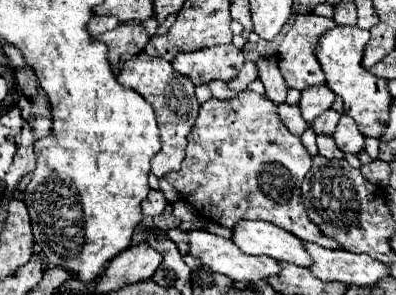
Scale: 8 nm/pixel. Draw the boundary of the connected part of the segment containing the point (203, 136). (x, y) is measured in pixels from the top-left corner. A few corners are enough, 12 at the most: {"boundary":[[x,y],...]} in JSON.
{"boundary":[[210,98],[164,178],[202,218],[266,220],[306,216],[310,166],[276,104]]}

